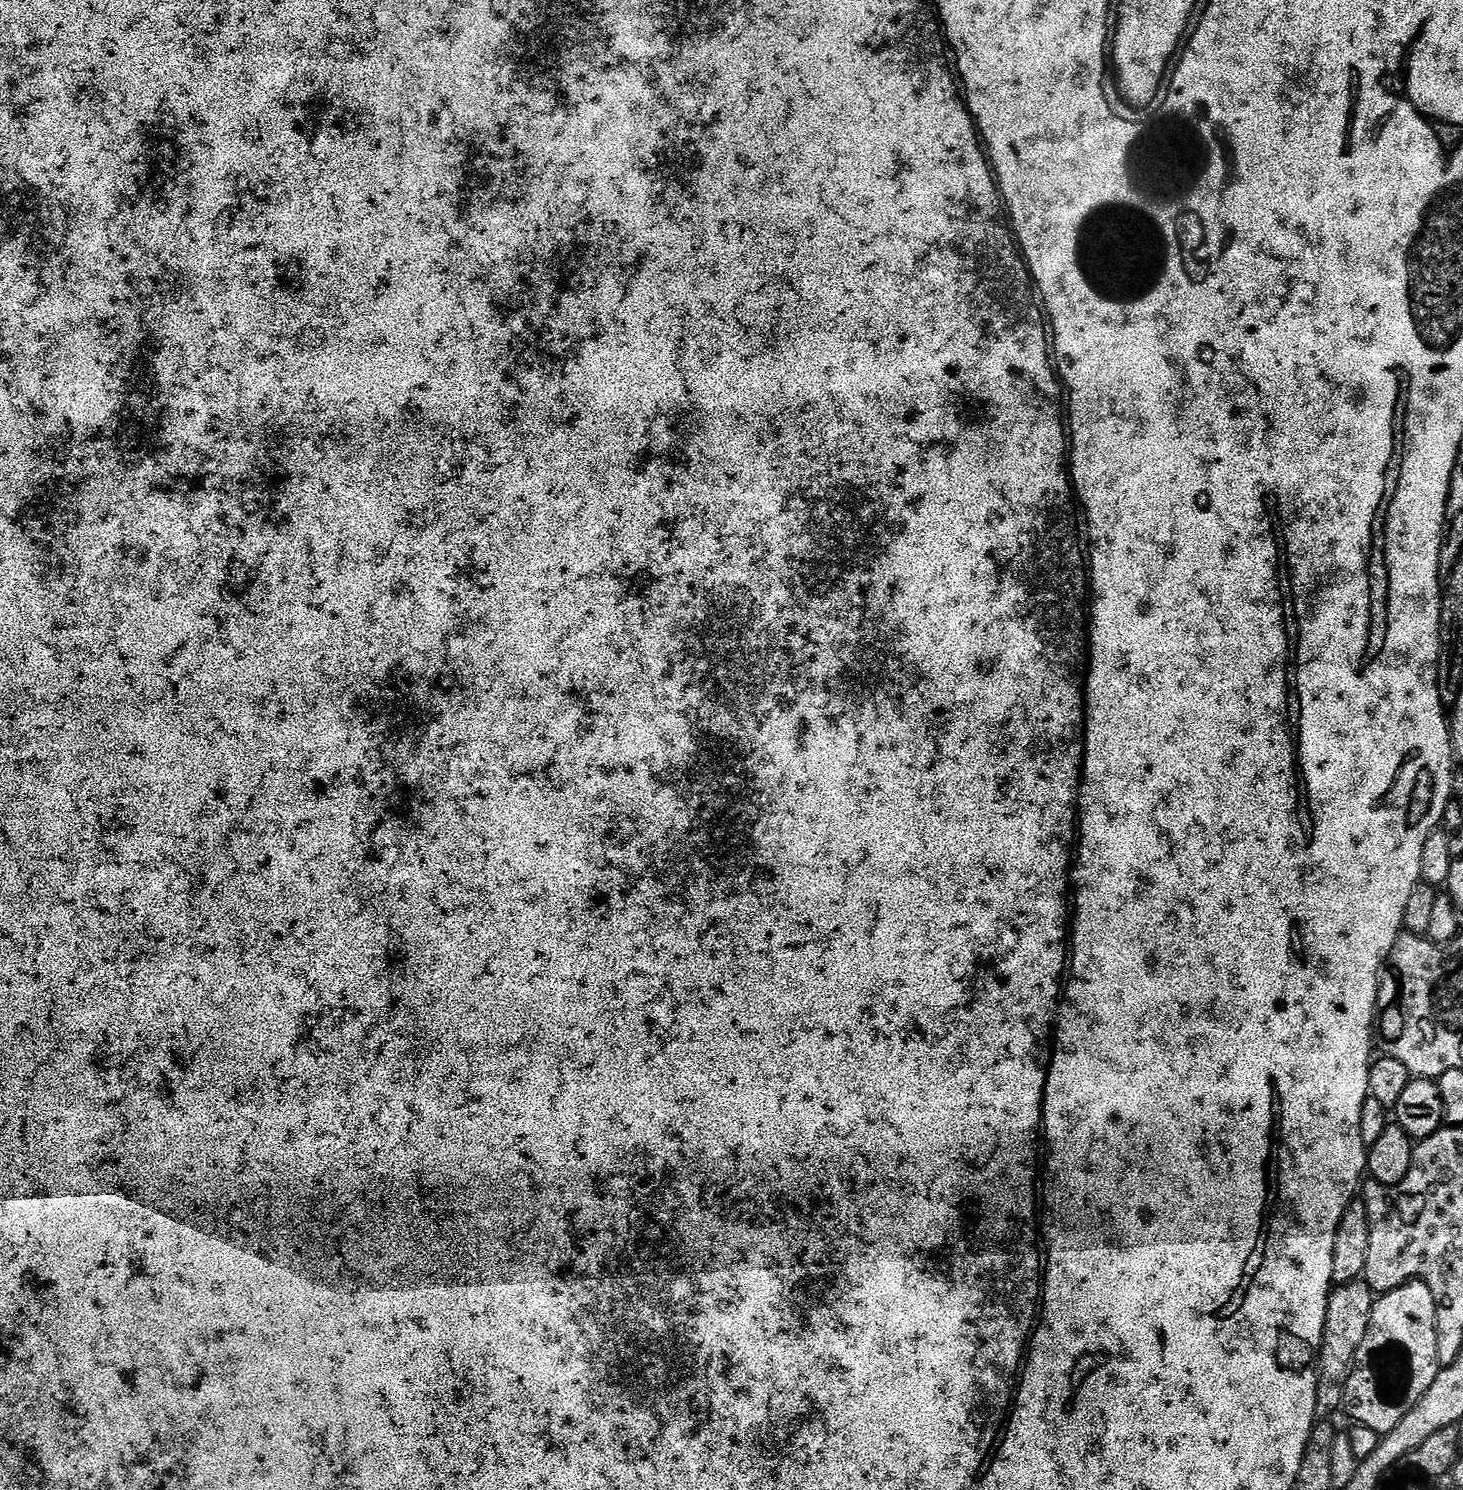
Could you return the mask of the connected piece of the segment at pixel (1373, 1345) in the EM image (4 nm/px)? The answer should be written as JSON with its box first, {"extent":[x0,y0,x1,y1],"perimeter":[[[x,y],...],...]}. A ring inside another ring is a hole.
{"extent":[1344,1280,1442,1433],"perimeter":[[[1412,1280],[1409,1284],[1398,1286],[1394,1290],[1383,1293],[1372,1307],[1370,1326],[1366,1330],[1366,1338],[1362,1338],[1362,1346],[1358,1346],[1356,1361],[1352,1367],[1350,1378],[1344,1384],[1344,1406],[1350,1420],[1362,1426],[1370,1426],[1370,1430],[1386,1433],[1394,1430],[1406,1414],[1430,1390],[1430,1382],[1439,1374],[1442,1365],[1438,1358],[1438,1334],[1436,1333],[1436,1299],[1430,1294],[1430,1286],[1420,1280]]]}

